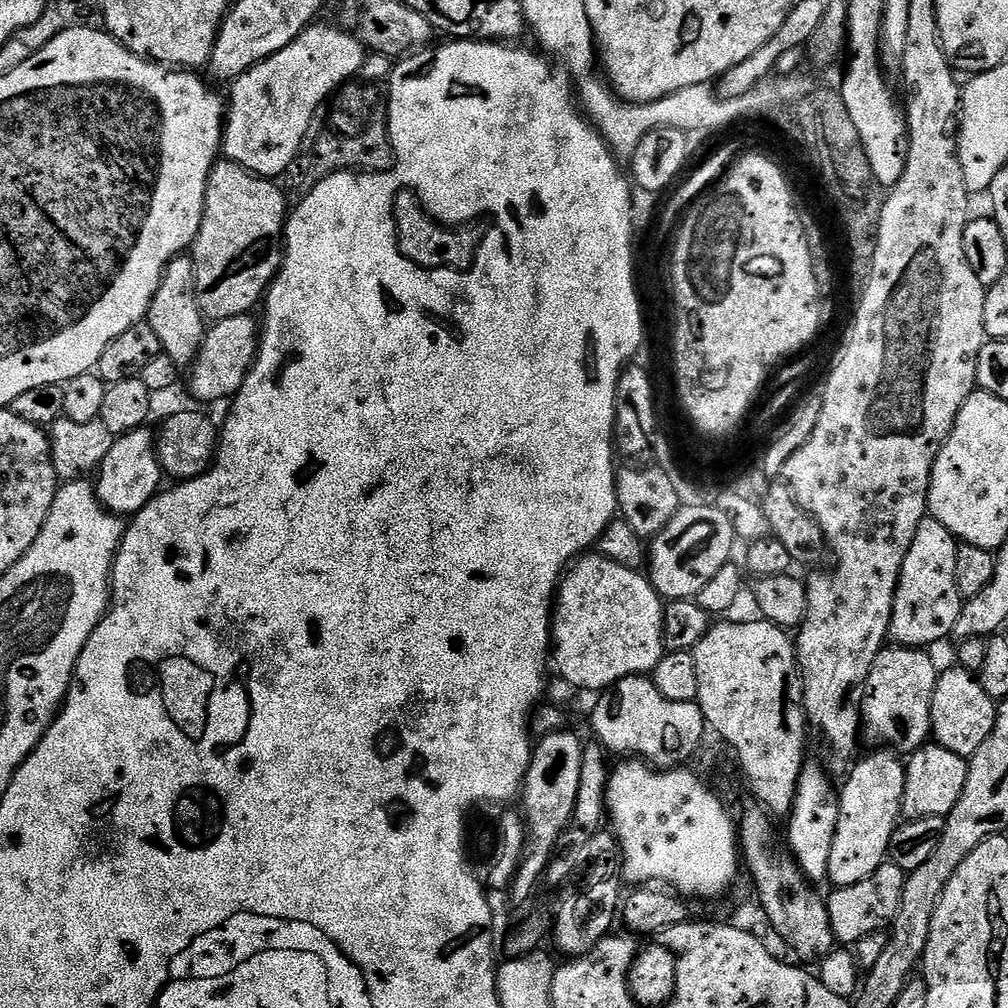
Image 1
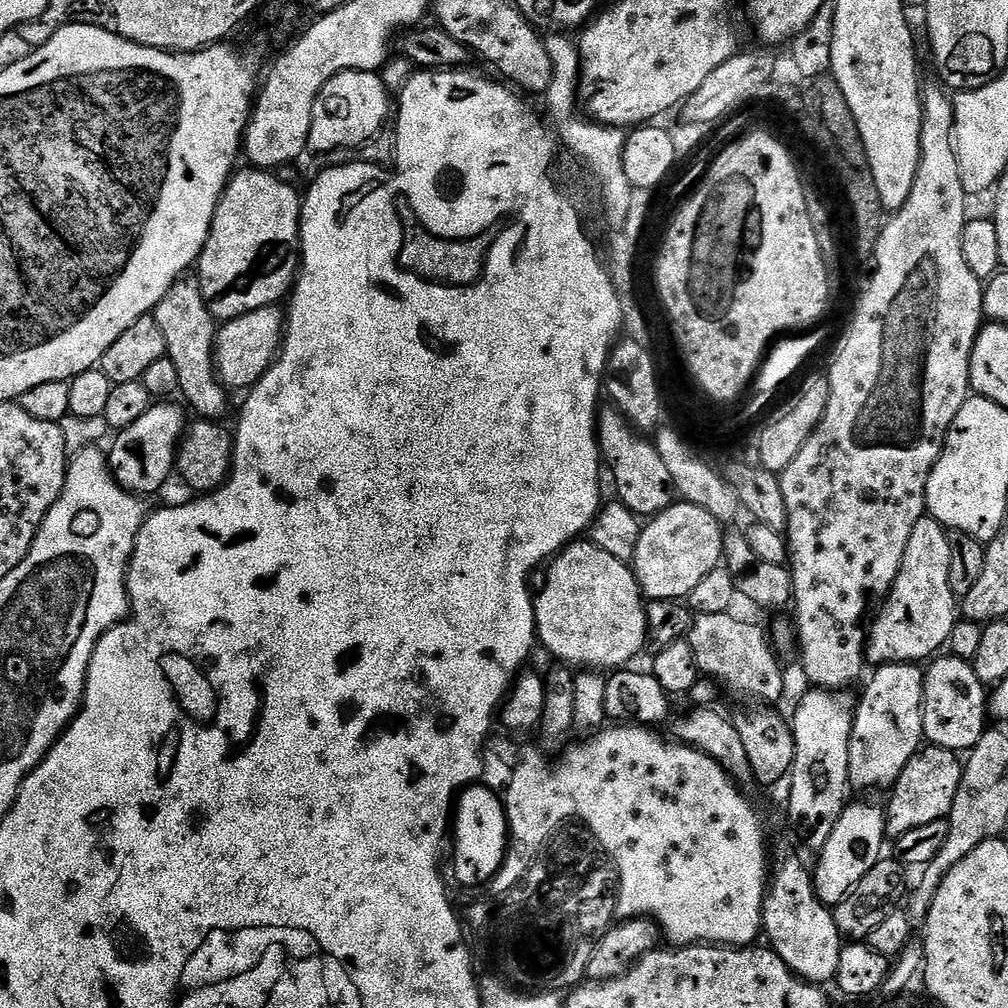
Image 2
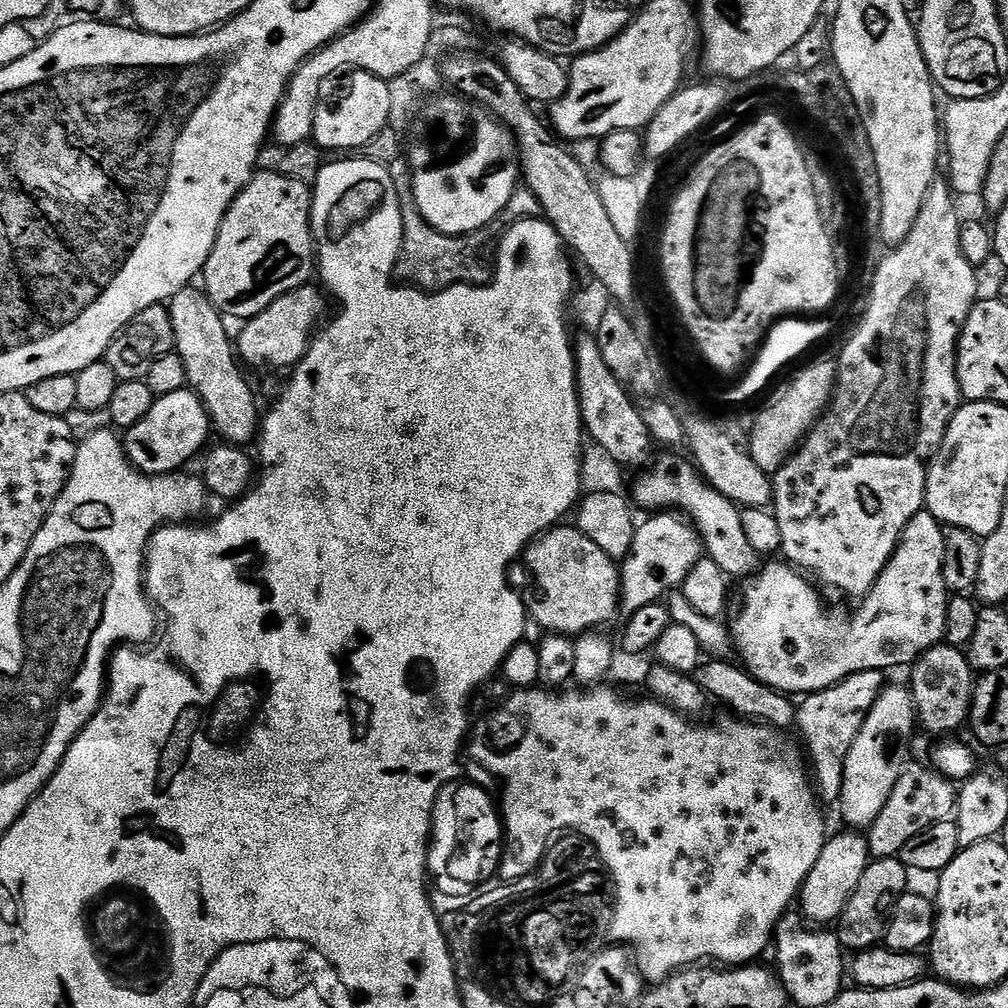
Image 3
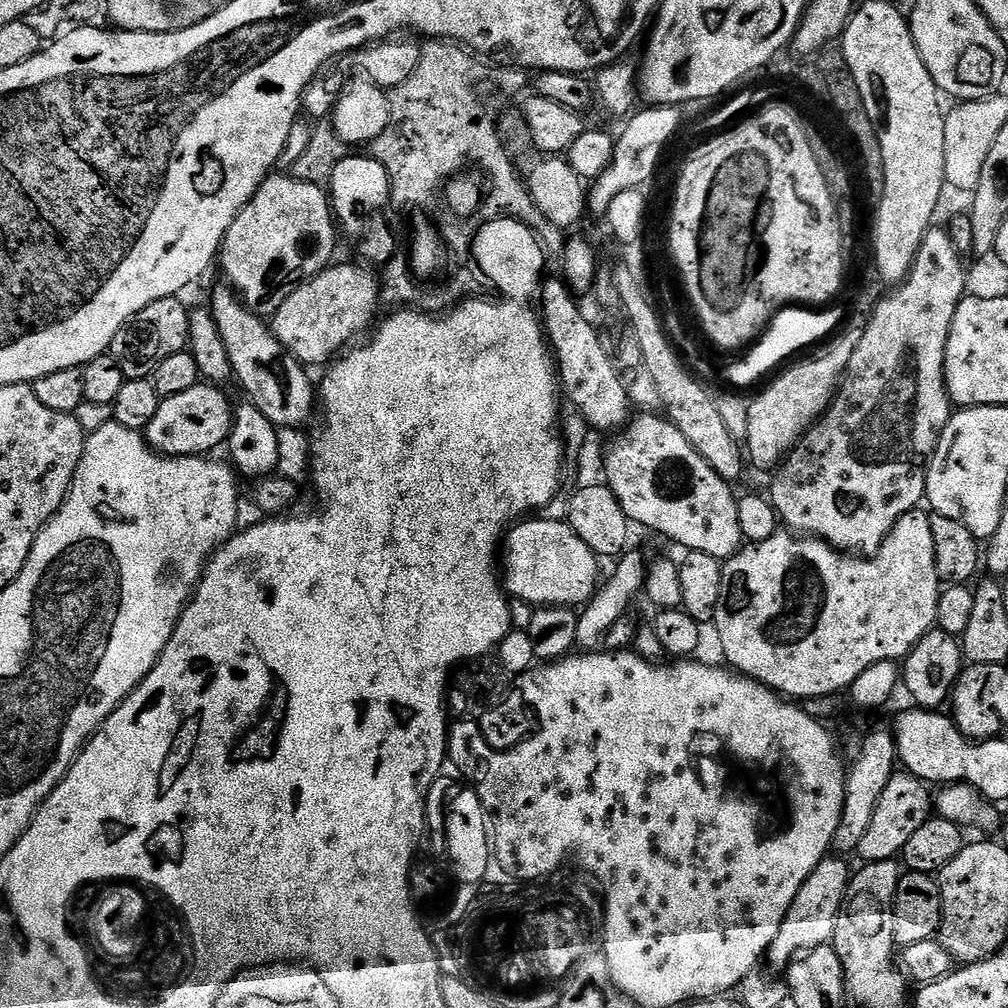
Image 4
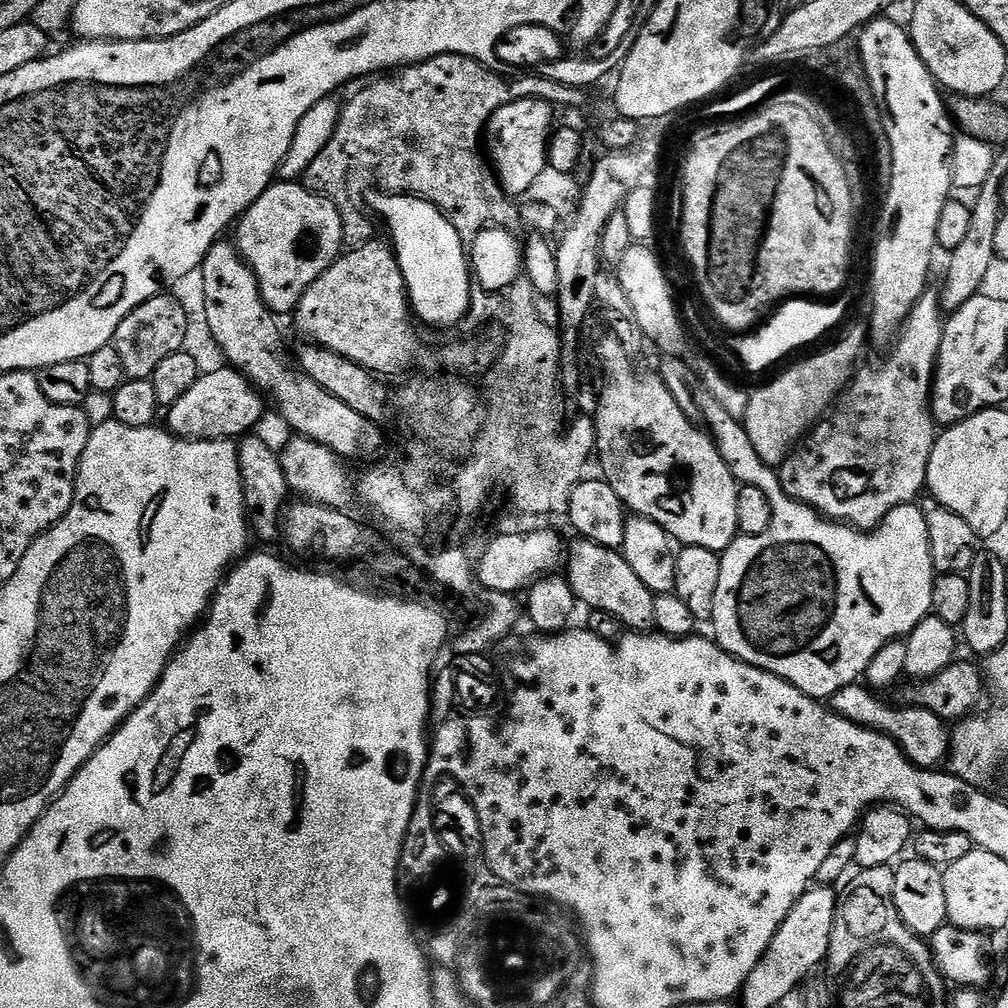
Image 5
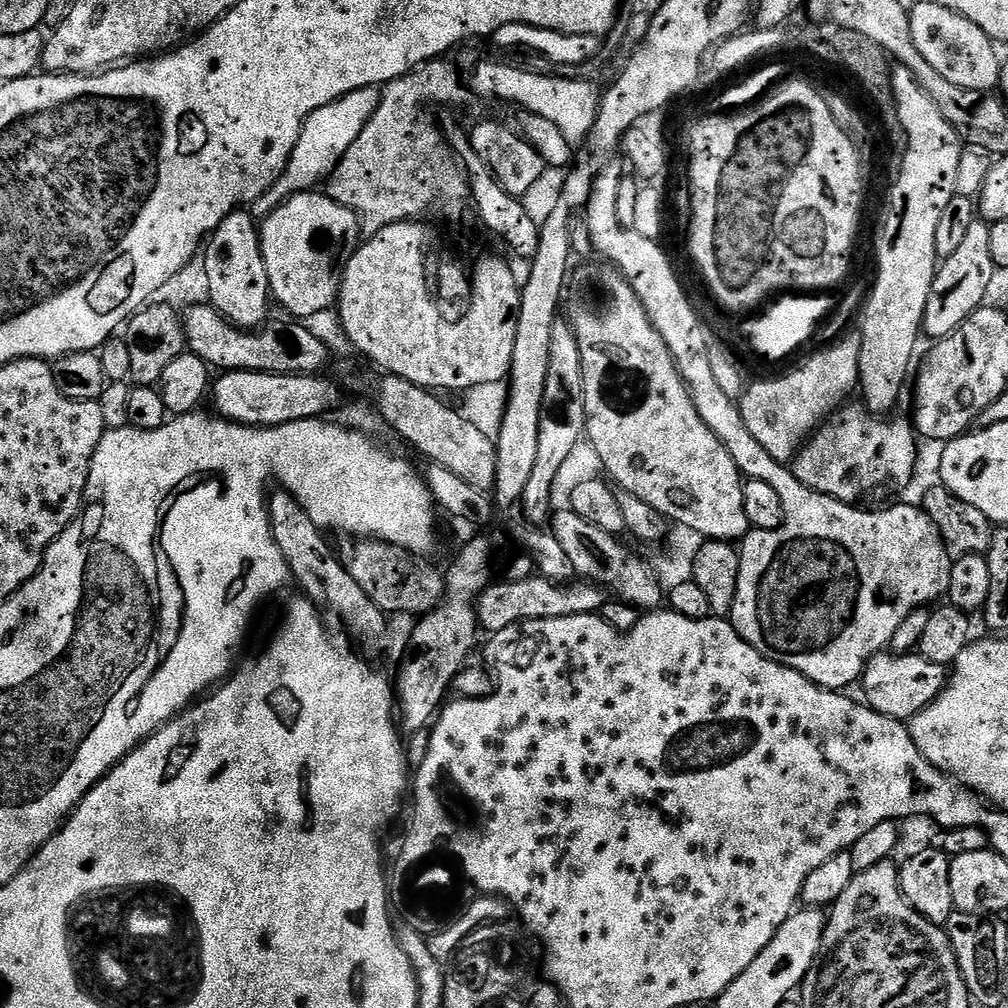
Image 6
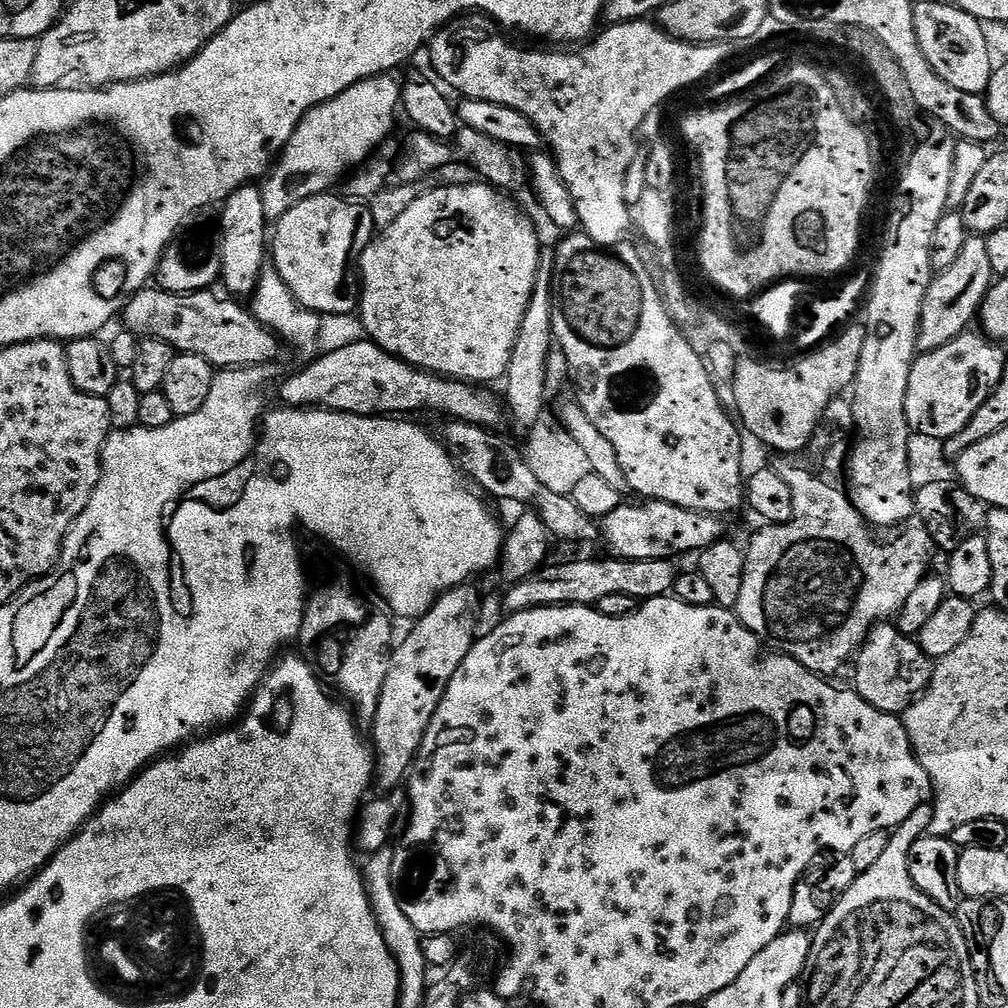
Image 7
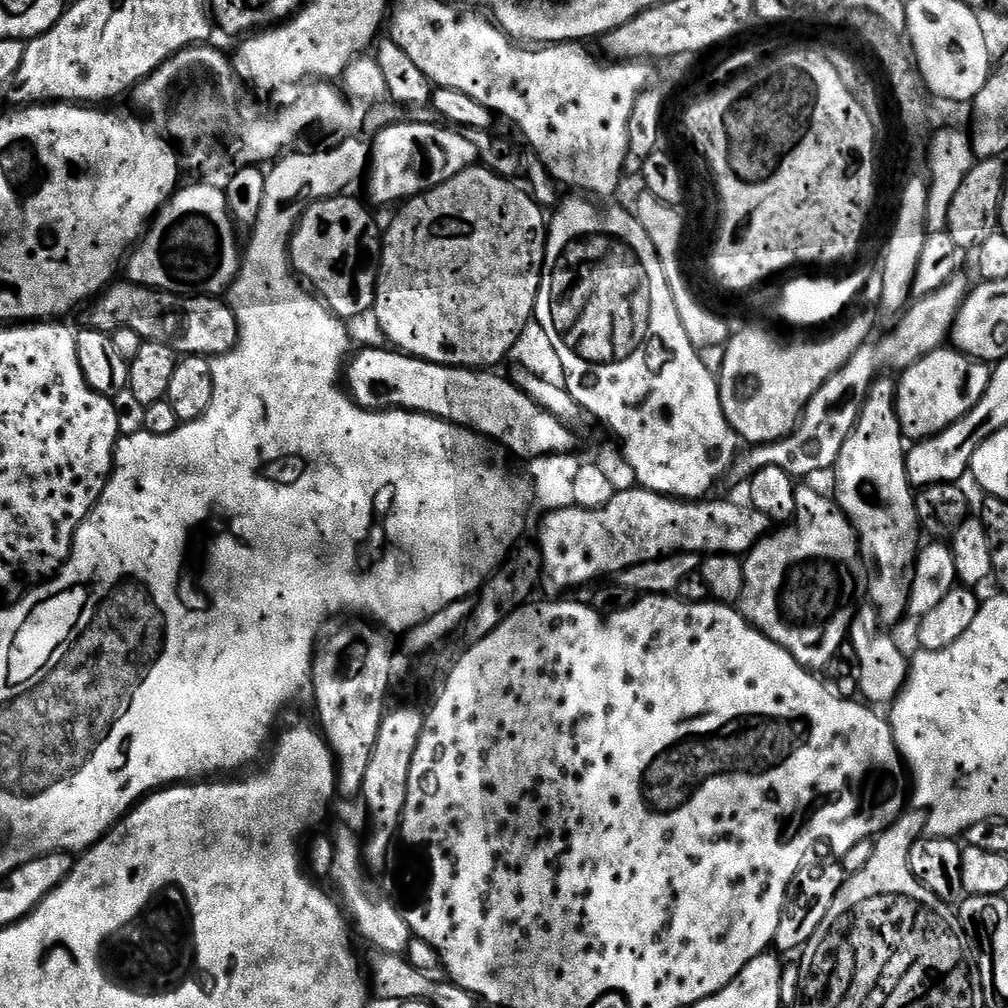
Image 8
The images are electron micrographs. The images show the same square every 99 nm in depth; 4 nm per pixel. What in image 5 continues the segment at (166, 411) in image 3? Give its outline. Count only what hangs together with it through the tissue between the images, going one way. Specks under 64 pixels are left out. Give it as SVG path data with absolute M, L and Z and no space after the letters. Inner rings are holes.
M231 366L205 371L168 409L167 431L184 440L231 440L243 438L264 416L265 397L248 377Z

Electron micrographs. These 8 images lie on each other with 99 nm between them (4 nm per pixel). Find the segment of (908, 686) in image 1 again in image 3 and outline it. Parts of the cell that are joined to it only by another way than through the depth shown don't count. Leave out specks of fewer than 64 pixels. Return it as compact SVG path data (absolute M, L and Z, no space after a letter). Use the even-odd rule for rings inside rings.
M885 687L878 702L866 714L850 754L846 754L846 770L842 774L842 790L838 801L840 816L852 830L866 830L882 814L890 793L894 791L894 782L904 773L904 765L909 763L908 747L912 744L912 735L918 732L916 704L907 687Z

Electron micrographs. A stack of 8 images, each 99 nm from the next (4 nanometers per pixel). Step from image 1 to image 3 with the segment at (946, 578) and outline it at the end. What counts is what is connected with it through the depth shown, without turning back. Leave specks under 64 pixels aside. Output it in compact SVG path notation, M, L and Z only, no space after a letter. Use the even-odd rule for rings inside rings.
M926 510L910 518L906 530L890 558L886 570L874 582L867 596L859 601L860 609L847 620L838 613L828 613L820 601L817 585L787 562L768 562L743 581L741 610L730 631L735 651L740 651L743 667L756 680L785 694L811 694L834 686L847 676L862 670L889 670L916 663L926 650L944 640L946 610L950 593L942 578L945 525Z

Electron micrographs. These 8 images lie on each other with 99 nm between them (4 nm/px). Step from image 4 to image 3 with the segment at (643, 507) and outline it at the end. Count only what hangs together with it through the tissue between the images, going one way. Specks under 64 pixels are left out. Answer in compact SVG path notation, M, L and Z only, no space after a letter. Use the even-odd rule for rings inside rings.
M664 456L660 461L658 460L637 475L641 476L637 478L633 488L631 485L631 499L637 505L640 503L644 508L652 508L648 510L675 510L691 520L700 533L702 548L707 559L718 562L718 566L722 566L722 570L729 578L736 578L736 576L747 578L757 571L761 567L762 557L746 539L746 533L742 530L740 508L731 504L725 496L718 494L718 490L714 490L704 481L699 468L691 459Z

